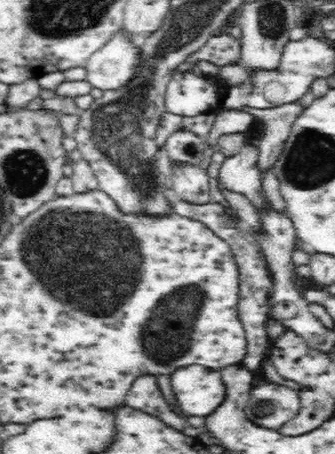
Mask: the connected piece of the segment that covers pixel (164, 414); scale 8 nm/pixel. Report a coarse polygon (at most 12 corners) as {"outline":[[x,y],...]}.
{"outline":[[143,375],[125,405],[157,416],[168,427],[197,438],[200,428],[177,418],[157,377]]}

